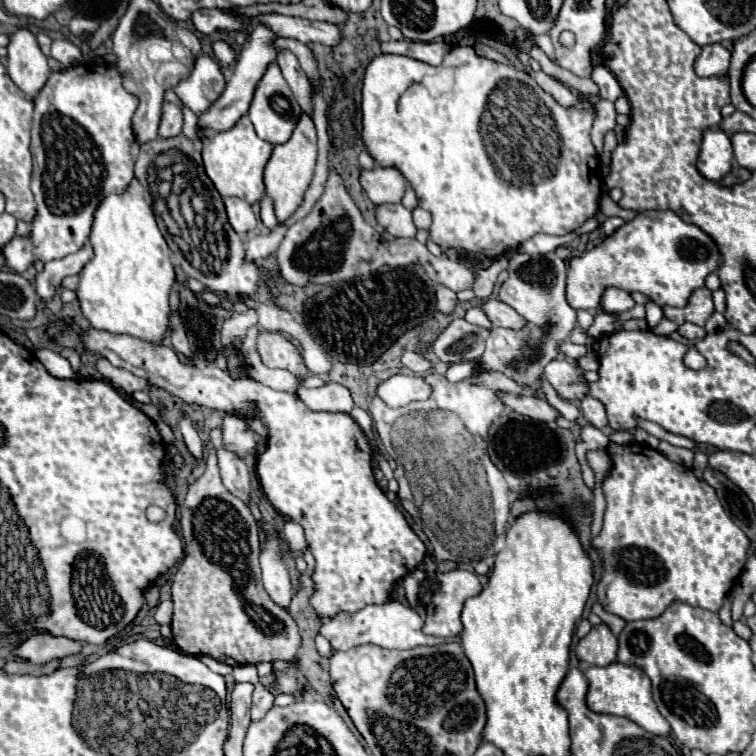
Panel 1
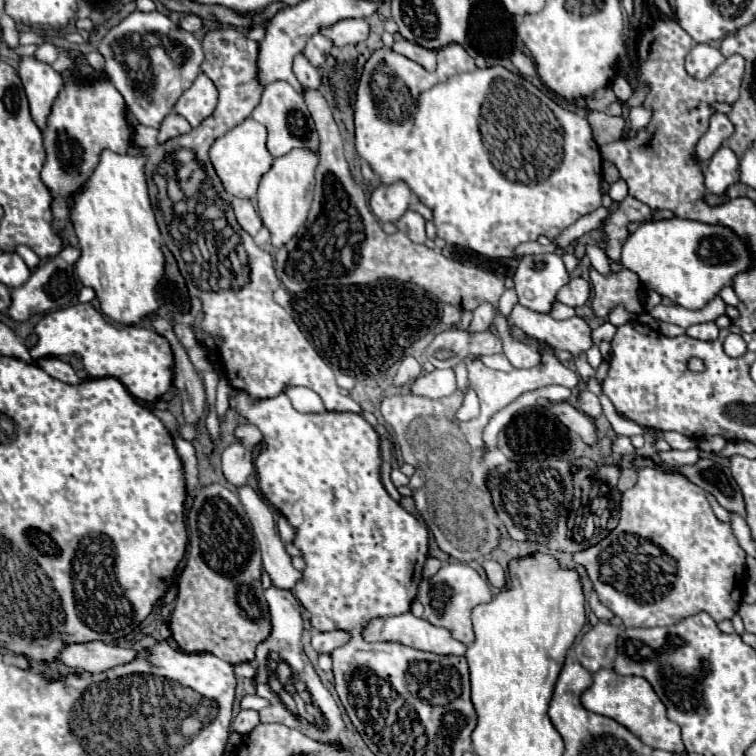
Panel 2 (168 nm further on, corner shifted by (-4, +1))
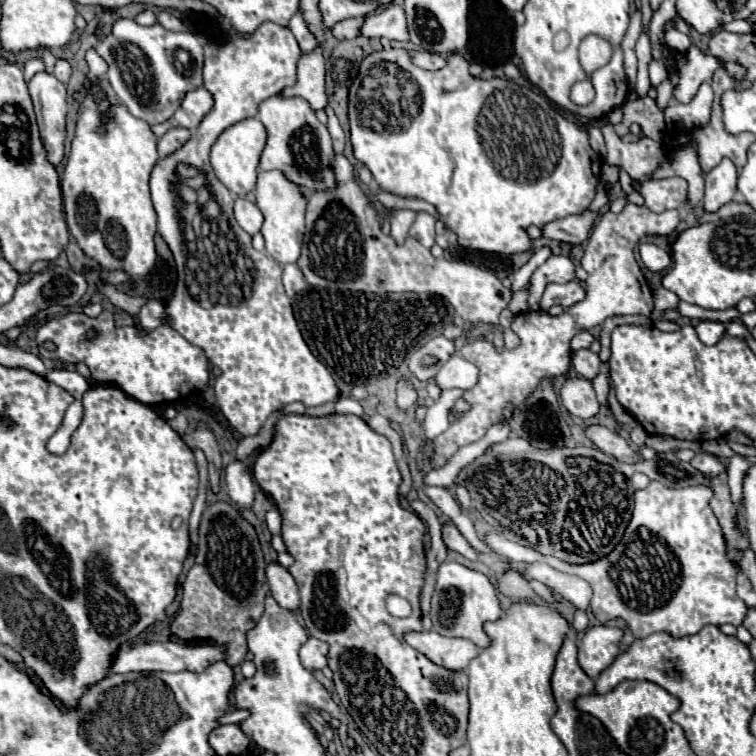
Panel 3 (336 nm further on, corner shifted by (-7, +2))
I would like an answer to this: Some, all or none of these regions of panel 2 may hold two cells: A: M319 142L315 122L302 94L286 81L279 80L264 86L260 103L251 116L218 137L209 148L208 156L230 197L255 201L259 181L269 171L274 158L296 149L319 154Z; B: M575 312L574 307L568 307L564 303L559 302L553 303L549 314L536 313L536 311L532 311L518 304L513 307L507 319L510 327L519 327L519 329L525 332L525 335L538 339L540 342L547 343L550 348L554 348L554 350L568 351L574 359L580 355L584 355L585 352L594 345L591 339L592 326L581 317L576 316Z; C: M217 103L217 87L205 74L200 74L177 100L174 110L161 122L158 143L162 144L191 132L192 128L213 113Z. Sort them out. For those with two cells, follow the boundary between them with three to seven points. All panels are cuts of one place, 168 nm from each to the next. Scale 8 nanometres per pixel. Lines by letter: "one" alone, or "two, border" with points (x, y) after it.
A: two, border (250, 117), (260, 122), (266, 128), (265, 145), (268, 153), (273, 158)
B: two, border (548, 315), (556, 319), (575, 316)
C: two, border (174, 109), (185, 119), (191, 128)

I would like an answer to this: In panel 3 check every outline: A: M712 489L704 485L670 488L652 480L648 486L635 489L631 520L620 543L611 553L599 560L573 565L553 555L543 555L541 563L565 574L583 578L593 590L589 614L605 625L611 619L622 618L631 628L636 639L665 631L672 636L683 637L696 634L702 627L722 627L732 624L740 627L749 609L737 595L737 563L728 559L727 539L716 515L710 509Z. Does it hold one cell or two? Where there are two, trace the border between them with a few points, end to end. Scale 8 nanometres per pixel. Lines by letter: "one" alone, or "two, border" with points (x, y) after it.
A: one

